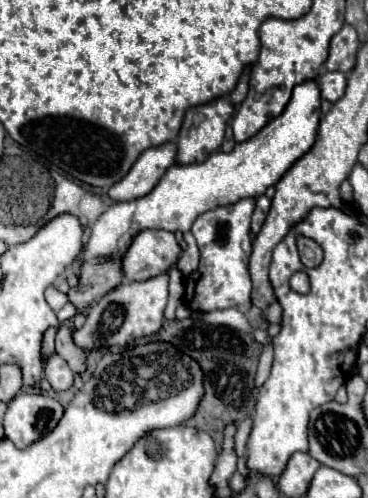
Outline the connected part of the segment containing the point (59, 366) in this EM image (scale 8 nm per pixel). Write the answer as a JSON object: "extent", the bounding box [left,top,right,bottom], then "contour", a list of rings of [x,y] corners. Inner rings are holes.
{"extent":[44,354,74,392],"contour":[[[52,354],[46,360],[46,364],[44,364],[44,376],[52,384],[52,388],[58,390],[58,392],[68,390],[72,386],[72,378],[74,378],[70,366],[58,354]]]}

